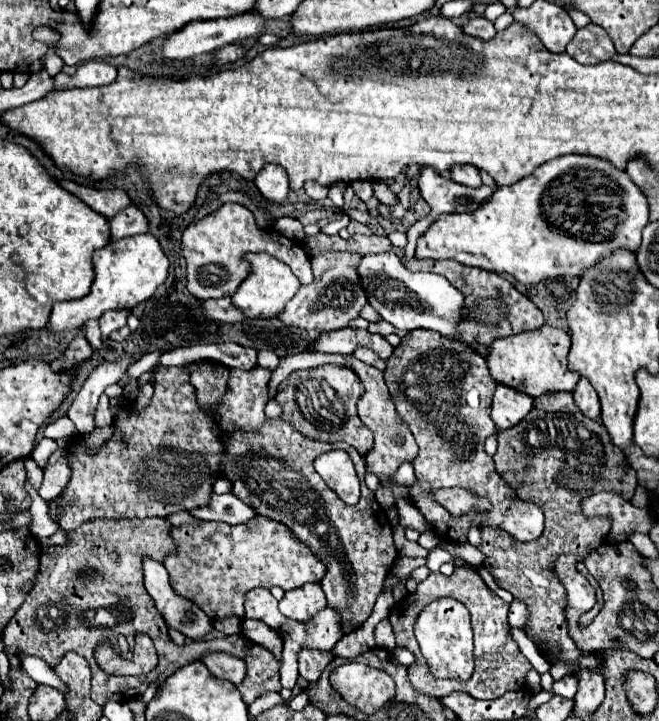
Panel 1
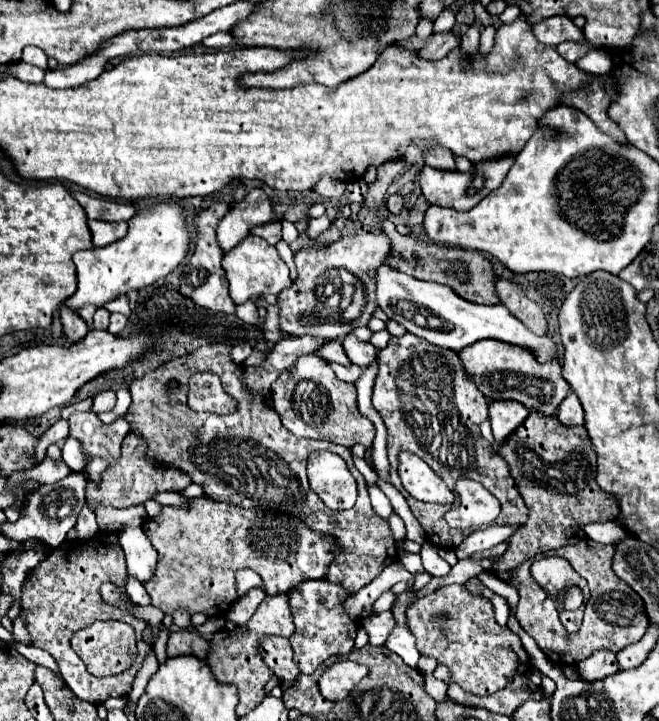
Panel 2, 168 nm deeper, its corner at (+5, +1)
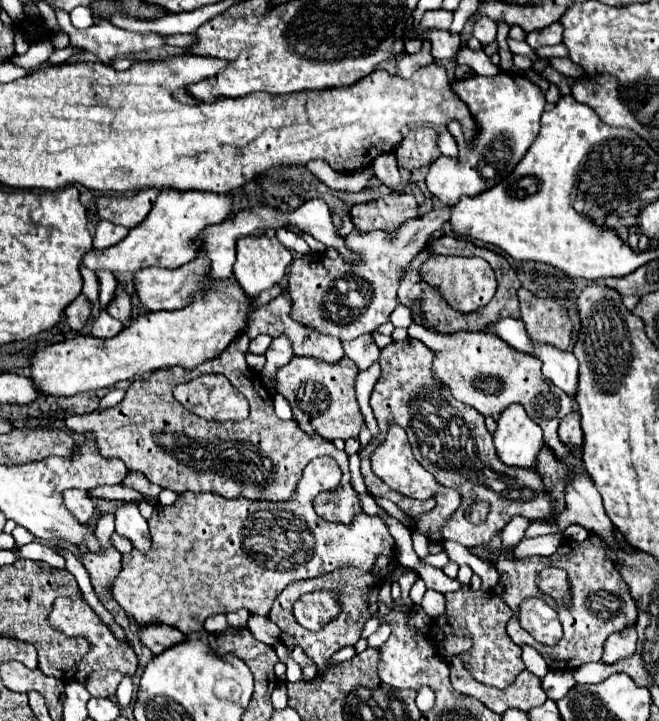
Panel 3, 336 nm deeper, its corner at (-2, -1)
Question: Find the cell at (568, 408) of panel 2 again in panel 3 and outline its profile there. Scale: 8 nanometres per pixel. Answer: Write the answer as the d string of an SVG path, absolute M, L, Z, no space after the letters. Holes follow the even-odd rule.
M577 410L569 412L559 424L559 438L567 446L581 446L583 444L583 430L581 430L581 416Z

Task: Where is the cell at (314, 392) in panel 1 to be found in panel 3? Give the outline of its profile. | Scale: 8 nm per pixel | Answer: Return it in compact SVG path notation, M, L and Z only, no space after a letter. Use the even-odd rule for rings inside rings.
M295 356L289 364L281 366L277 370L277 392L289 402L293 410L295 422L313 424L317 434L325 440L349 440L357 438L361 428L365 426L363 414L359 410L359 404L355 400L353 382L357 376L357 366L343 358L337 364L327 364L317 358L299 358Z

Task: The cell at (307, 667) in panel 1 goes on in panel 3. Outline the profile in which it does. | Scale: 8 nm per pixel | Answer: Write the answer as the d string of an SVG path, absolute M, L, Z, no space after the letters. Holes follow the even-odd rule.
M341 568L337 572L331 572L329 576L319 576L319 578L311 578L311 580L301 580L295 584L289 584L289 588L285 588L281 592L281 596L275 600L273 608L271 608L271 618L273 622L281 628L281 642L283 644L295 644L299 648L303 648L303 652L309 656L309 660L317 666L317 670L327 670L331 656L335 652L339 652L345 646L355 646L357 640L361 638L365 620L371 618L377 612L377 594L379 588L383 586L381 580L373 580L373 576L369 576L369 572L357 570L357 568ZM315 590L335 590L335 594L339 596L339 606L341 612L337 618L333 618L329 624L325 624L319 632L309 632L307 628L303 628L295 616L293 616L293 604L307 592L315 592Z

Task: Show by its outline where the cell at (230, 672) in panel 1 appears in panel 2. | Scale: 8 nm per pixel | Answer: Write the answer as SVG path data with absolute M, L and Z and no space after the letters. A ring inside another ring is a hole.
M178 630L172 632L166 644L166 654L168 656L182 656L182 654L192 654L196 658L206 660L206 650L208 650L208 642L204 642L198 632L190 632L190 630Z

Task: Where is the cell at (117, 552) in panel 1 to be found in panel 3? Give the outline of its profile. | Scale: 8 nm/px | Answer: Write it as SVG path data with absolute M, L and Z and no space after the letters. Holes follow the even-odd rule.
M83 596L73 600L57 598L49 612L49 624L55 630L63 632L65 636L83 636L89 640L89 652L75 666L75 680L83 684L91 696L101 696L101 698L115 696L123 676L133 676L137 672L139 660L129 640L115 638L113 630L97 616L97 612L87 604Z

